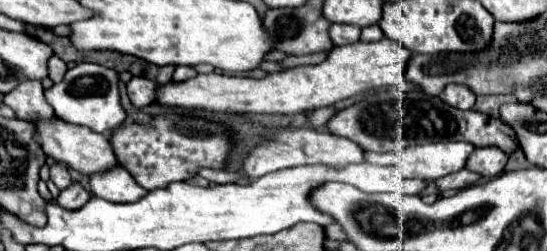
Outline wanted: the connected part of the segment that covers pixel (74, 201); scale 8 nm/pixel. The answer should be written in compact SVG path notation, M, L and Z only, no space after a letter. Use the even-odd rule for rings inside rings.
M73 184L67 190L61 190L61 194L57 198L57 204L65 210L77 210L77 208L83 208L89 198L91 196L83 190L81 184Z

